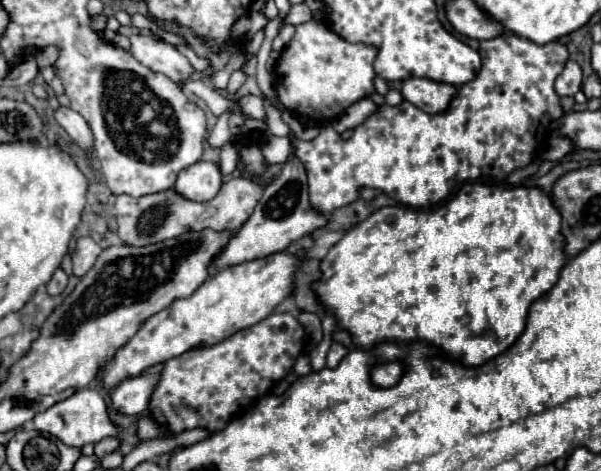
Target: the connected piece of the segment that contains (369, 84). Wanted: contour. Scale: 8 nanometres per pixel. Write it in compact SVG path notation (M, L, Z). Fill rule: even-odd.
M315 19L297 25L297 31L289 47L281 53L281 59L275 67L275 77L279 77L279 101L305 117L315 117L315 109L329 111L329 121L337 119L349 105L359 99L373 95L373 59L377 49L347 43L333 31L325 29L317 33L317 27L327 27Z

